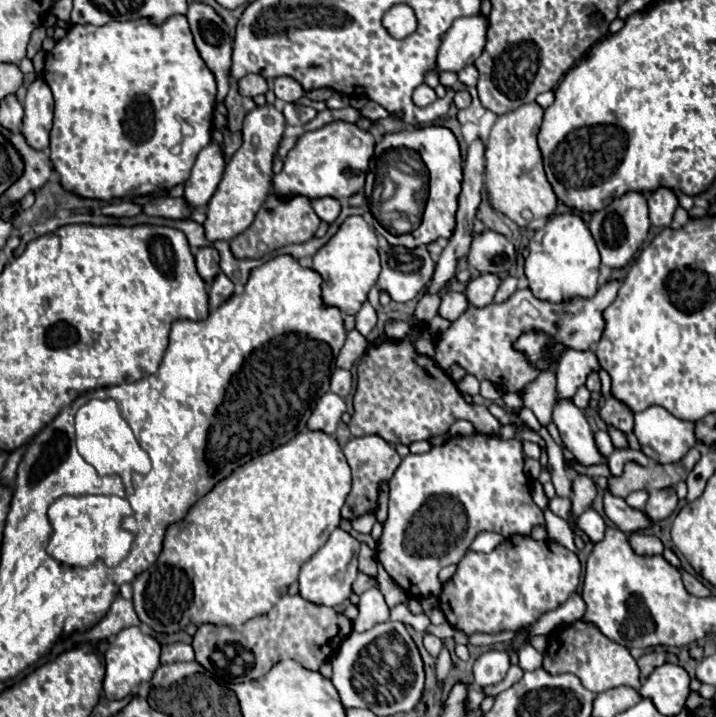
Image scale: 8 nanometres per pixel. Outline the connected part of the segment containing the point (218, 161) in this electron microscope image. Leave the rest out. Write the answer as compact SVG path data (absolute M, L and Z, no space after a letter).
M214 131L212 143L200 151L190 179L184 183L184 201L192 207L198 209L210 201L214 195L222 173L224 173L224 147L222 147L222 131Z

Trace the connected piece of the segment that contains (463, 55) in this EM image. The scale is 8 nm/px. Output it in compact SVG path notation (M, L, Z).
M482 15L456 19L442 39L438 51L438 69L458 73L466 65L472 65L484 49L486 29L488 21Z

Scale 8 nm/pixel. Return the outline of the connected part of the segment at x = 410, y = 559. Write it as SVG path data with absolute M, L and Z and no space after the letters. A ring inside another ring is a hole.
M474 433L470 437L450 437L440 447L422 455L408 455L402 459L390 479L388 517L384 521L382 537L376 545L378 561L386 573L412 597L438 597L442 583L438 571L446 565L458 563L468 551L470 543L480 531L496 531L504 537L516 533L530 535L534 525L544 523L544 513L532 501L530 479L524 473L524 455L518 439L504 441L496 435Z

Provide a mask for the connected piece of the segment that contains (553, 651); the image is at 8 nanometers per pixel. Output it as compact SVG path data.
M582 621L560 627L548 635L544 669L548 673L574 673L592 693L602 693L620 685L628 685L636 691L640 687L640 669L630 651L626 647L620 647L618 643L612 643L600 633L598 627Z

